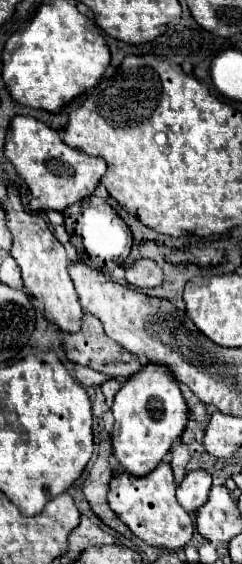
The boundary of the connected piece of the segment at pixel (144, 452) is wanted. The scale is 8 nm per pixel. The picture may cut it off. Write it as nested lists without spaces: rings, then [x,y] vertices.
[[[146,364],[138,374],[132,374],[114,398],[114,430],[112,446],[118,462],[134,476],[152,472],[170,450],[172,442],[188,424],[188,406],[176,384],[178,380],[166,366]]]

